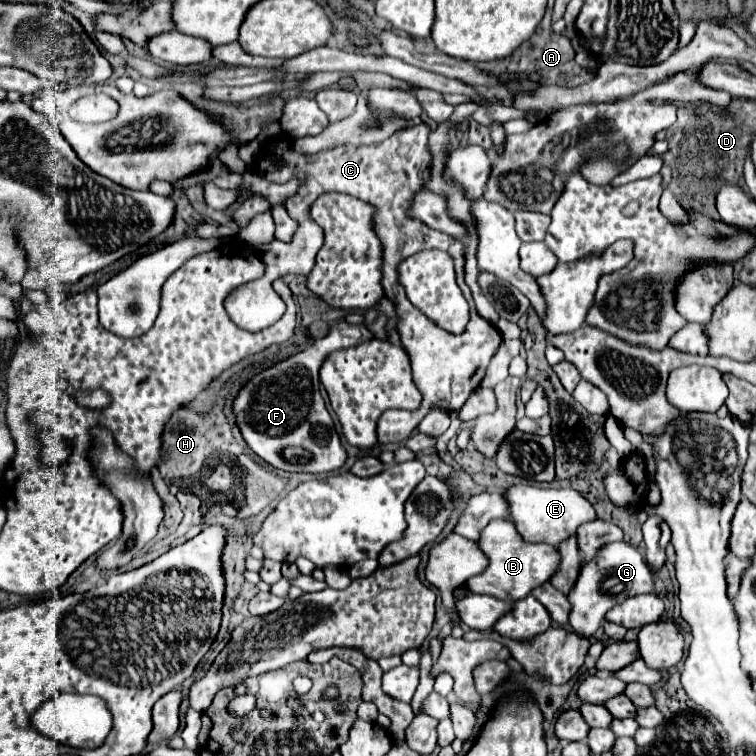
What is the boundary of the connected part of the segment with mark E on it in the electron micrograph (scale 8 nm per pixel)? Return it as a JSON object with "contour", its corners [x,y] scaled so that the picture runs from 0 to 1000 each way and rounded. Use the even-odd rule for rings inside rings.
{"contour":[[[702,640],[679,642],[671,649],[671,663],[684,702],[700,718],[724,718],[737,724],[742,716],[763,708],[766,694],[790,687],[784,668],[761,647],[718,647]]]}

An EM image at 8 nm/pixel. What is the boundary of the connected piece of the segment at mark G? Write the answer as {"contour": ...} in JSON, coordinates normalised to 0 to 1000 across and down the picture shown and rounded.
{"contour":[[[824,716],[806,718],[800,721],[800,726],[795,726],[790,739],[771,745],[769,750],[769,763],[763,766],[763,774],[753,784],[753,798],[758,800],[753,827],[758,829],[761,837],[771,843],[784,843],[784,837],[792,832],[806,806],[811,806],[813,800],[824,798],[837,787],[864,784],[864,782],[866,782],[866,766],[851,734],[832,718]]]}

